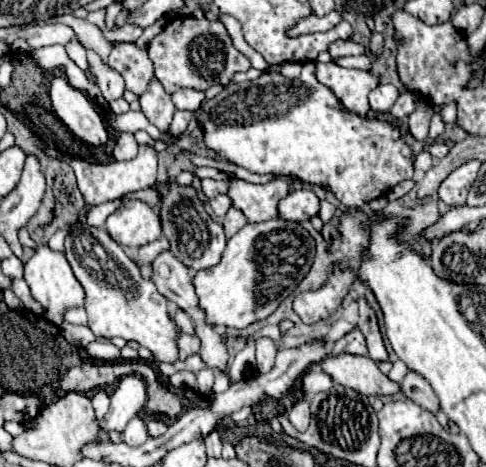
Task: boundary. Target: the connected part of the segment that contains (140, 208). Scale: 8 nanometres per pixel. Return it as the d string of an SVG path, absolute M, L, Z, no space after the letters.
M127 201L107 219L109 235L127 249L139 249L161 235L159 213L145 201Z

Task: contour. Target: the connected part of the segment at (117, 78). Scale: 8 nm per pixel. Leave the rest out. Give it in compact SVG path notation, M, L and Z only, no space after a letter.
M87 51L87 59L89 59L89 65L95 73L95 79L97 79L97 87L101 89L101 95L105 101L115 101L119 97L123 97L123 91L125 91L125 83L123 83L123 77L119 75L119 71L111 69L95 51Z

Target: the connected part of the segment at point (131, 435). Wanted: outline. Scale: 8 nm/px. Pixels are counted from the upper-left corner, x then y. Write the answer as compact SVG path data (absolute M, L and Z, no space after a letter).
M133 417L129 423L127 423L127 427L125 427L125 431L123 431L123 441L127 443L127 445L133 445L133 447L137 447L137 445L143 445L145 441L147 441L147 427L145 427L145 423L143 423L143 417Z

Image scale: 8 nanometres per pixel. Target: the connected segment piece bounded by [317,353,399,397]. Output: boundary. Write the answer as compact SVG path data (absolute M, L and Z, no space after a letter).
M325 355L317 363L335 383L351 387L361 395L391 395L399 391L387 375L377 369L377 363L363 355Z

